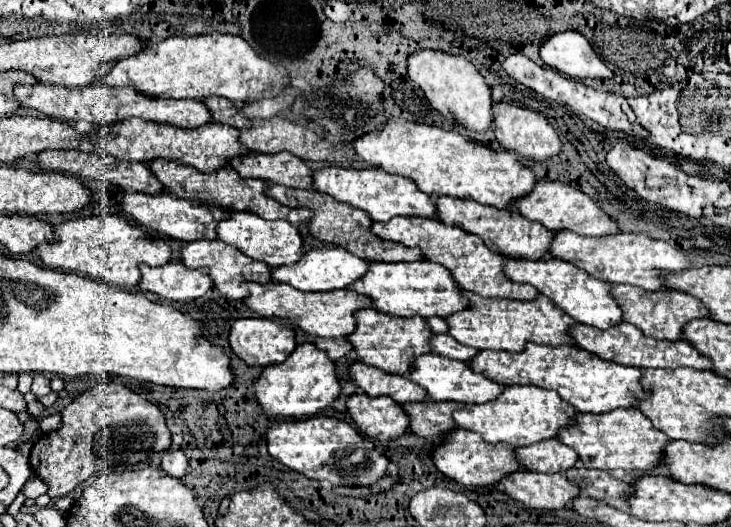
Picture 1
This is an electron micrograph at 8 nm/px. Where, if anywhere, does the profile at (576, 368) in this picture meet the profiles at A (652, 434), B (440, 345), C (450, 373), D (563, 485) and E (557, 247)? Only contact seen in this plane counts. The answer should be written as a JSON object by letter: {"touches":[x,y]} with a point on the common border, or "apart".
{"A":{"touches":[606,412]},"B":{"touches":[474,356]},"C":{"touches":[484,375]},"D":"apart","E":"apart"}

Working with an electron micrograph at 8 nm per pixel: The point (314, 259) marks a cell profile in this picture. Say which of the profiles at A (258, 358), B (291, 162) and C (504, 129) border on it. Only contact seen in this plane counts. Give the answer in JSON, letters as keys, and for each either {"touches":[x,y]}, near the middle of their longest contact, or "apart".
{"A":"apart","B":"apart","C":"apart"}

